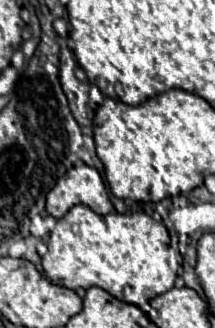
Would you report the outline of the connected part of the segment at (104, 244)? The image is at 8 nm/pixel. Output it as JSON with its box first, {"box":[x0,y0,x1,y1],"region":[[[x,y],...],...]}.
{"box":[43,204,183,306],"region":[[[83,204],[73,206],[57,220],[47,246],[49,252],[43,256],[43,270],[49,280],[69,290],[99,286],[111,296],[135,306],[143,306],[171,290],[183,262],[163,222],[153,220],[145,212],[111,212],[99,216]]]}

